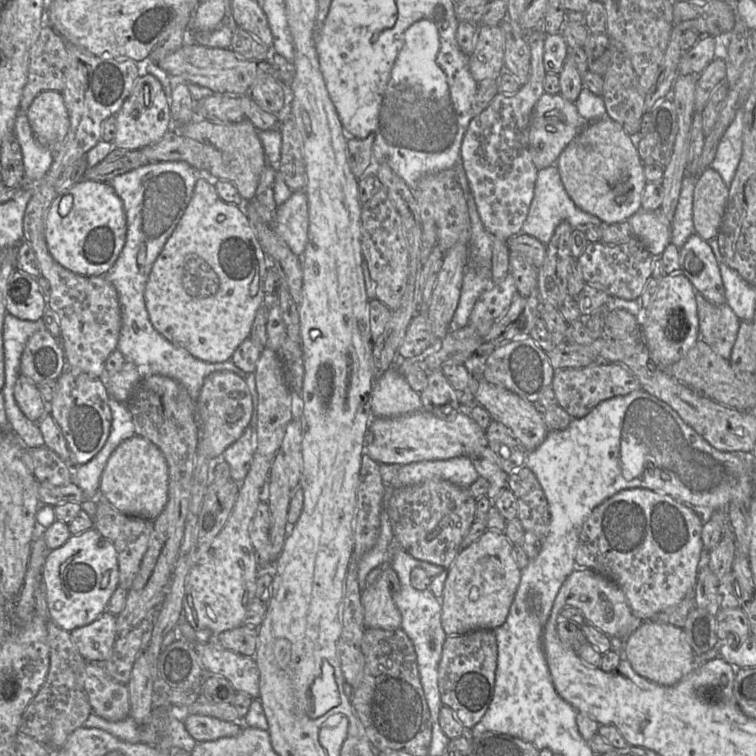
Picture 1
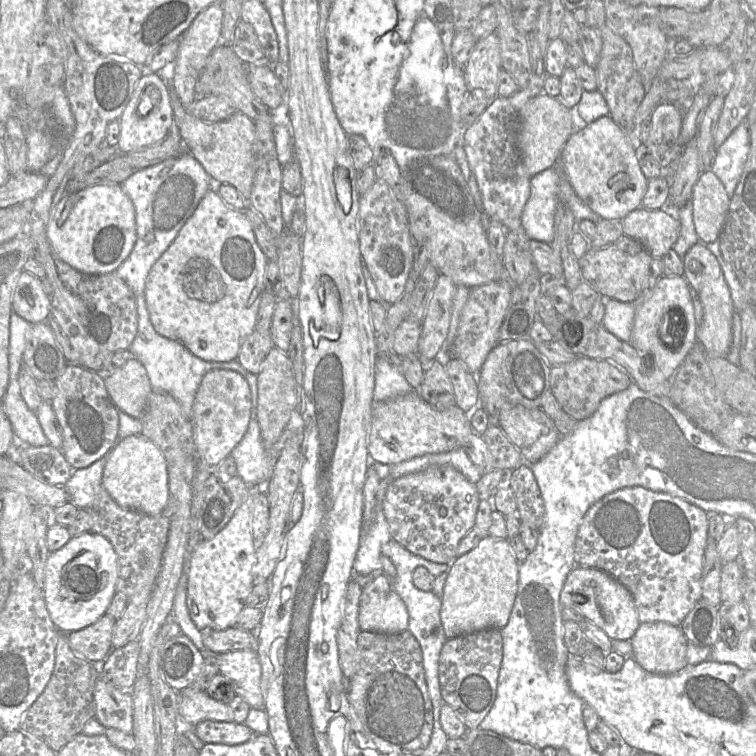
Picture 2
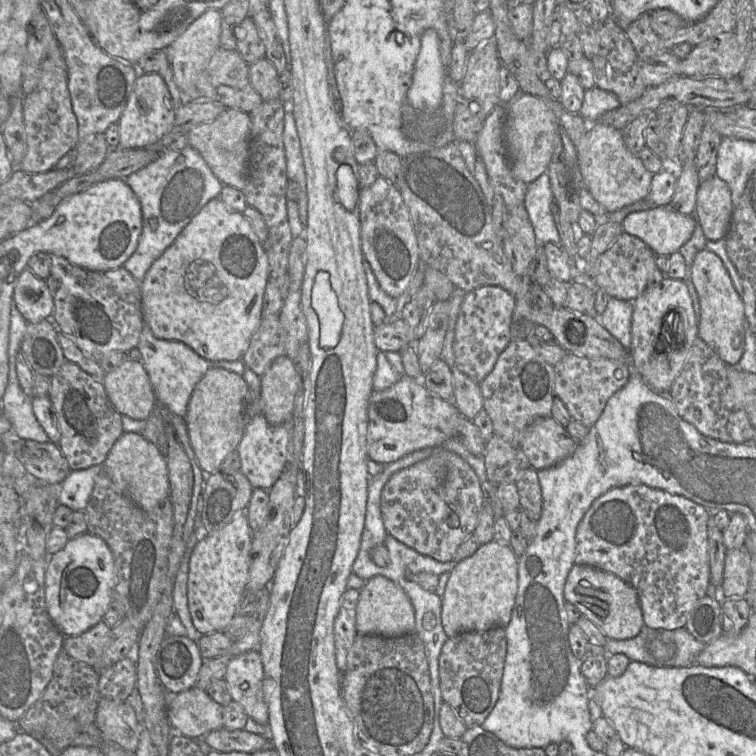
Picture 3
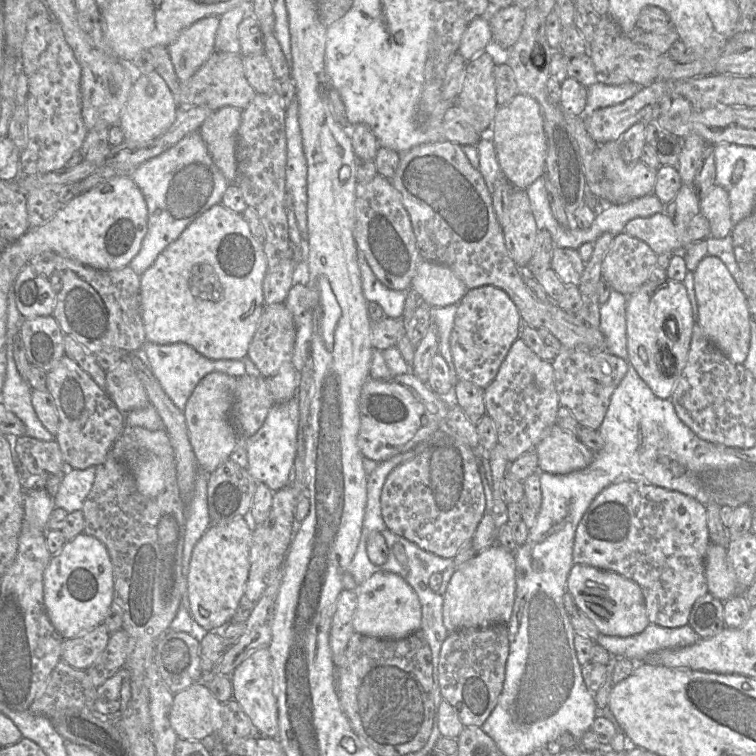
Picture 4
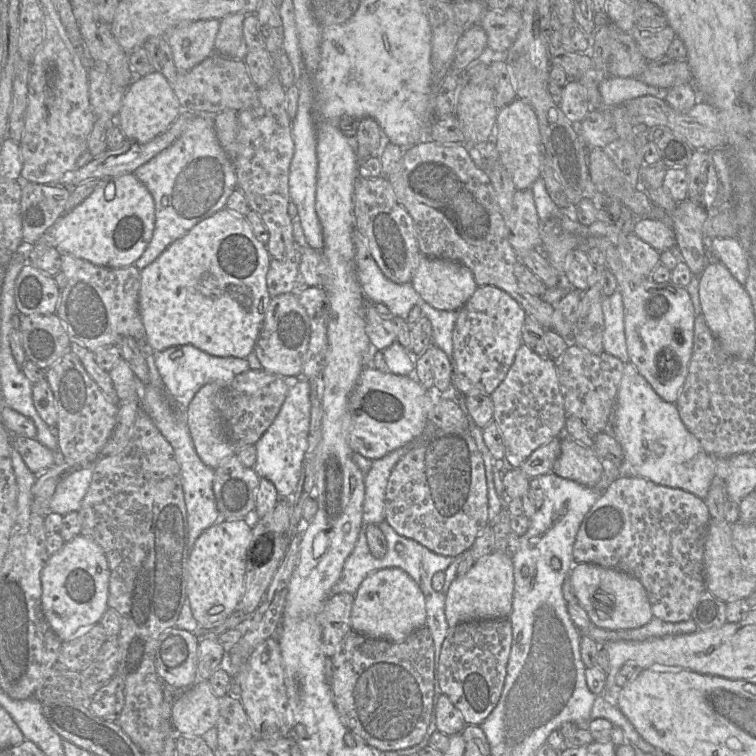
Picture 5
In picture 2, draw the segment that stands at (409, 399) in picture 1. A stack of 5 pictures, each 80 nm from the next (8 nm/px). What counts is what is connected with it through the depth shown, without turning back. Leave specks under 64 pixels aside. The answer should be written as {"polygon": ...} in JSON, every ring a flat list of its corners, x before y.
{"polygon":[[380,354,375,363,374,401,396,399,413,391,401,369,389,361,388,354]]}

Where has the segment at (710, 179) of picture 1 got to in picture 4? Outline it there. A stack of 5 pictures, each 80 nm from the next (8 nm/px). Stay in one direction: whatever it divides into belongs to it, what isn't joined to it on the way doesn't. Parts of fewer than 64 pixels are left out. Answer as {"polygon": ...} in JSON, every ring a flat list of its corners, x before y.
{"polygon":[[713,185,704,195,700,195,700,214,710,225,710,237,722,239,730,236,733,223,730,213,728,192,719,185]]}

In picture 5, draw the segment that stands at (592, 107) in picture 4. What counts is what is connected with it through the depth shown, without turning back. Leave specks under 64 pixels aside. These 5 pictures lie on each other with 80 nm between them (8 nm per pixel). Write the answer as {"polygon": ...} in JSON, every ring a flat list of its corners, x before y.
{"polygon":[[606,77,599,83,603,105,616,107,642,96,664,99,667,89,659,89,642,82,639,78]]}

